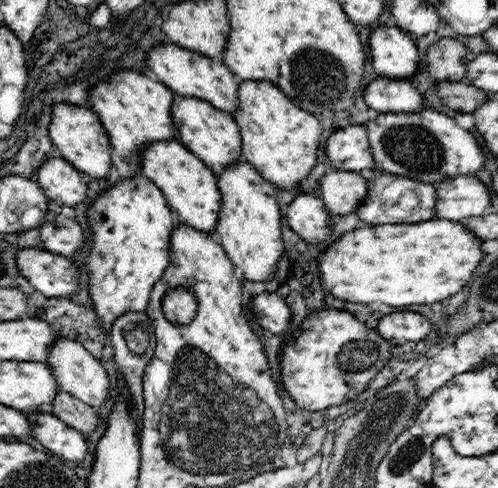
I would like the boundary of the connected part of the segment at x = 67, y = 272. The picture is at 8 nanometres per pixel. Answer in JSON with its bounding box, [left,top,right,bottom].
[18,249,80,298]

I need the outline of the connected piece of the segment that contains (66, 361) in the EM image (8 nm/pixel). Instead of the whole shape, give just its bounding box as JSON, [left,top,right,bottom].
[46,339,110,409]

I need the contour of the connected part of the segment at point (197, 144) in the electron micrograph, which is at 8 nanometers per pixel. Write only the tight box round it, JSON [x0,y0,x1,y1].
[172,96,242,175]

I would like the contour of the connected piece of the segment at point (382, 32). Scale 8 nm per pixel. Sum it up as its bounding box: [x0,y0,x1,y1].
[368,25,420,80]

